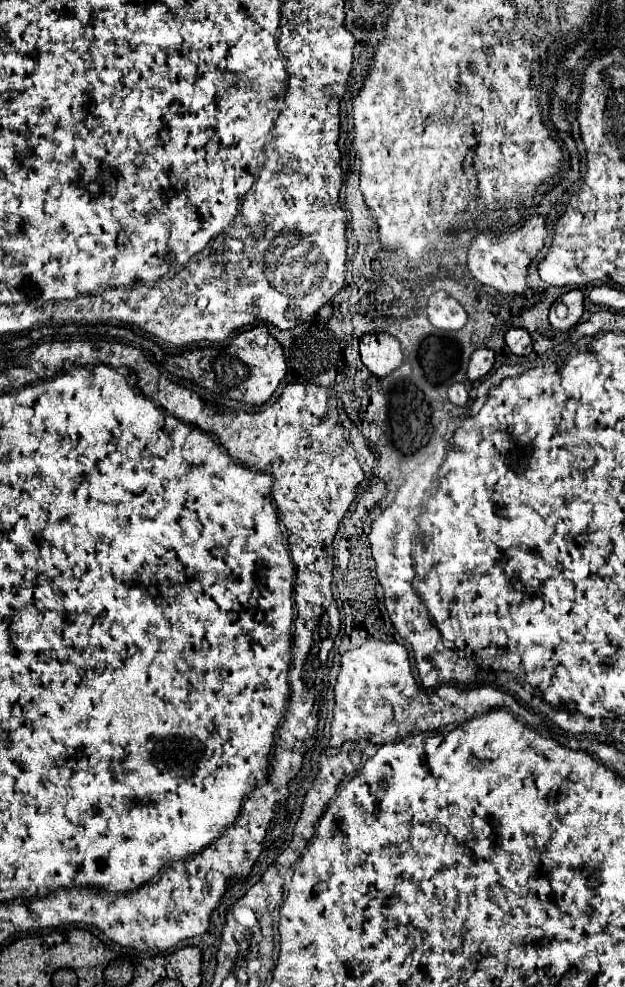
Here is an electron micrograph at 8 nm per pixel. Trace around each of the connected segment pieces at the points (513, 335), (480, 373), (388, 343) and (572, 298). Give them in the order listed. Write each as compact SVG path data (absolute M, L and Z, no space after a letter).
M510 329L506 333L506 345L518 357L532 353L532 339L526 329Z
M478 349L474 351L472 359L470 359L470 365L468 365L468 381L476 381L480 377L484 377L494 365L494 353L490 349Z
M386 333L364 335L360 339L360 355L366 369L376 377L386 377L404 361L398 339Z
M572 289L570 293L562 295L560 297L560 303L564 303L568 307L568 315L564 319L560 319L556 313L554 313L554 305L550 309L550 325L556 329L556 331L568 331L572 329L580 317L582 317L582 311L584 311L584 293L580 289Z

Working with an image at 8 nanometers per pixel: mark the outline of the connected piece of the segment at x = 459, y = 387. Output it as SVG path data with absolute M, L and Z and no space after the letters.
M456 383L448 389L448 399L458 405L458 407L464 407L468 403L468 393L466 393L466 387L464 383Z

